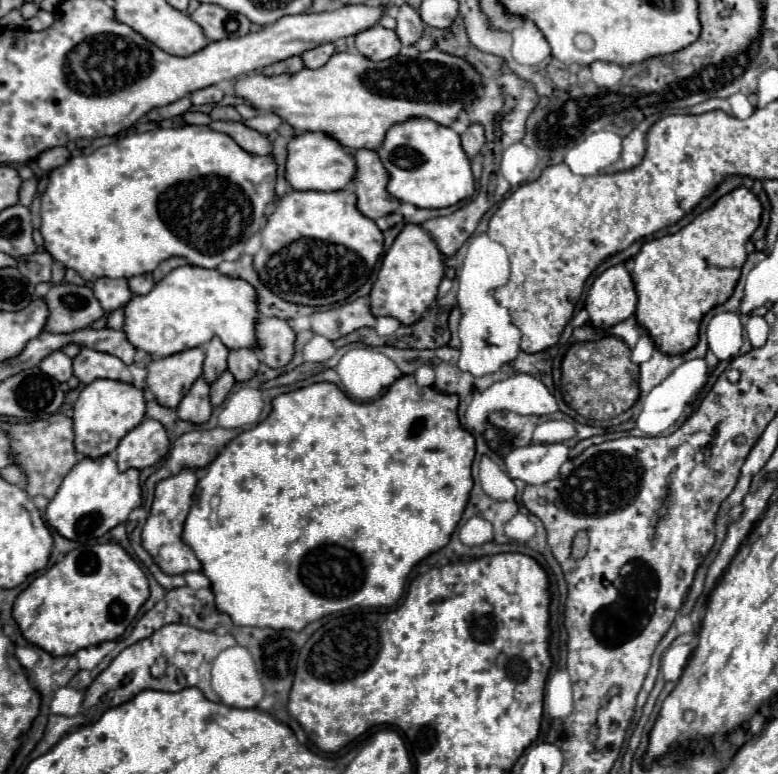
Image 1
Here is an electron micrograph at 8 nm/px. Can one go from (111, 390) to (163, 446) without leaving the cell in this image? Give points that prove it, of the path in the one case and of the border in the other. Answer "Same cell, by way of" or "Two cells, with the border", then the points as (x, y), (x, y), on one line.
Two cells, with the border (113, 455), (117, 445), (119, 445), (119, 441), (145, 418)

